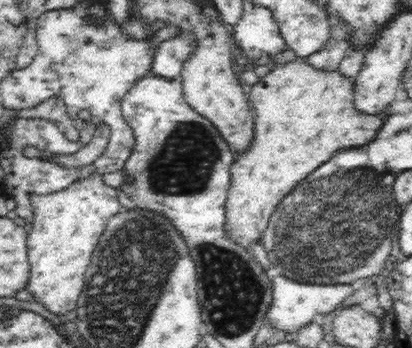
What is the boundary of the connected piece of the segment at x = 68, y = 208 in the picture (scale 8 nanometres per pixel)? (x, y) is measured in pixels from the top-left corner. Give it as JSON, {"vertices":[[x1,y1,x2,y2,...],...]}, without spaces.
{"vertices":[[94,173,85,179,76,181,66,190,52,193,51,195,31,195,35,216,33,216,33,230,27,238,28,261,30,275,27,290,33,295,35,302,44,306,49,312,62,316,76,309,76,304,81,296,85,284,85,271,89,266,95,247,99,244,106,228,107,221,117,213,123,211,117,190,107,187,103,175]]}

